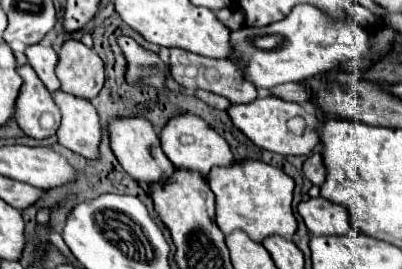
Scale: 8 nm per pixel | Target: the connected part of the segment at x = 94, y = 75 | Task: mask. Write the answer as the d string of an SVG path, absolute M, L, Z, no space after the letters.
M70 38L58 52L56 76L64 92L92 100L104 84L104 62L90 46Z

